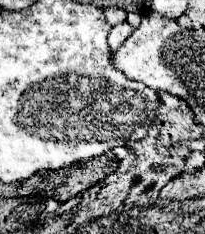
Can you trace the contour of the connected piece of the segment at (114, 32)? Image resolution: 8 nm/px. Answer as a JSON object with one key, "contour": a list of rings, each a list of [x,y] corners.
{"contour":[[[127,20],[121,22],[121,24],[117,24],[117,26],[113,26],[111,32],[109,32],[109,48],[111,48],[111,50],[119,48],[119,44],[123,44],[123,40],[125,40],[129,34],[131,34],[131,24],[129,24]]]}

